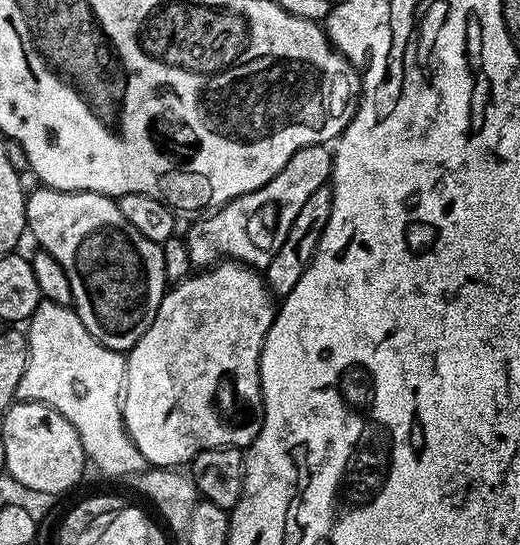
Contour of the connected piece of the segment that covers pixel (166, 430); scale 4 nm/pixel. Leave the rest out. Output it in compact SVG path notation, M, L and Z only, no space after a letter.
M235 262L224 263L173 283L165 291L158 314L154 322L150 322L150 330L146 330L146 334L142 334L142 338L138 338L136 345L126 353L128 365L122 397L124 429L149 465L175 469L187 465L200 452L224 448L224 440L240 440L241 450L248 447L248 428L244 428L244 432L224 428L224 424L216 420L216 412L212 412L208 400L212 400L212 388L216 388L216 380L220 380L224 368L240 368L240 372L244 372L244 376L240 376L240 392L244 392L248 400L262 400L260 352L264 349L264 340L277 309L274 304L272 308L273 293L268 291L265 277L257 269Z

